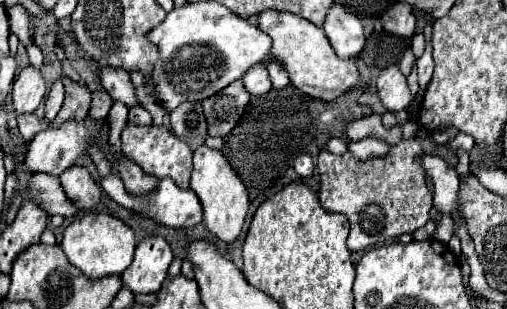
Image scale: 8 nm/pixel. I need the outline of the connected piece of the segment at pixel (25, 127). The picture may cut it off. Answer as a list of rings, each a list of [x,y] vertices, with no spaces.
[[[18,117],[18,129],[24,139],[32,139],[48,121],[38,121],[38,117]]]

